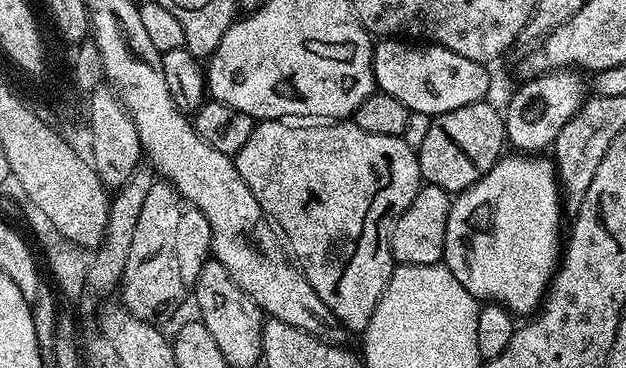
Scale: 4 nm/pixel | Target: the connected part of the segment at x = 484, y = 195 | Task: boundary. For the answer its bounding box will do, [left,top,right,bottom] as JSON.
[442,156,564,316]

